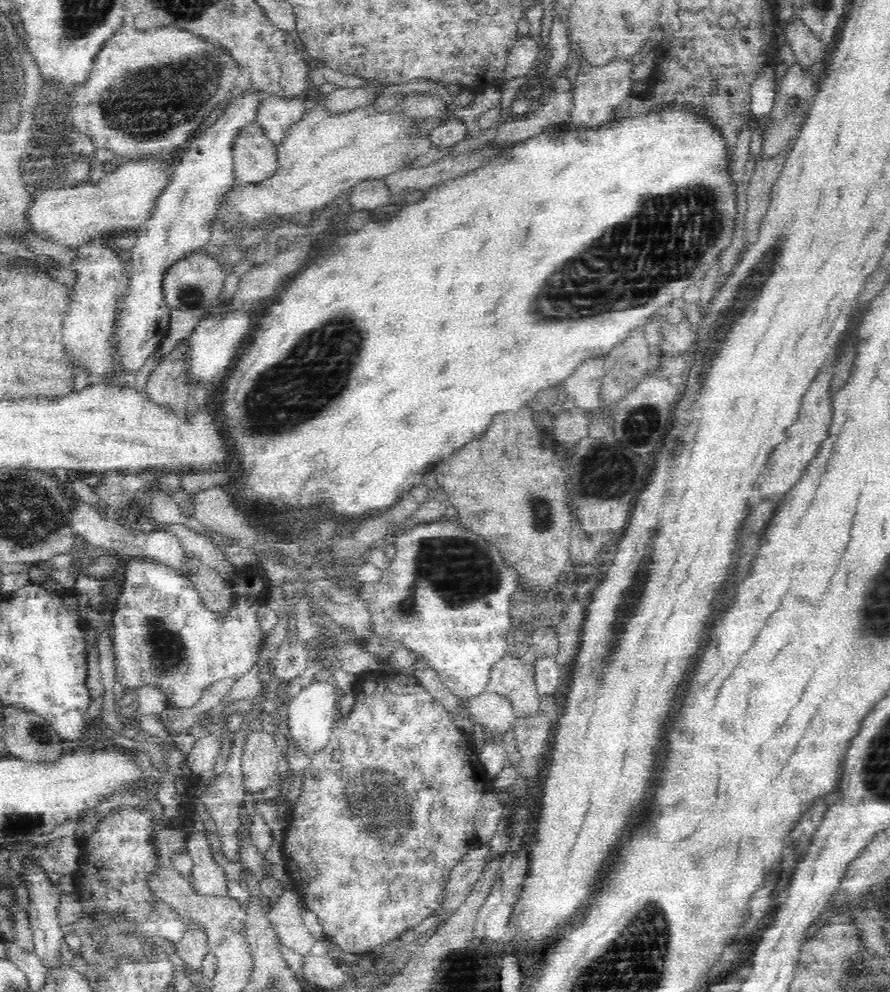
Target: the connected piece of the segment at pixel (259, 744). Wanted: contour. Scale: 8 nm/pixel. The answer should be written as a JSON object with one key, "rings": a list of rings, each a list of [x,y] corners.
{"rings":[[[263,730],[248,733],[245,738],[241,763],[243,787],[252,793],[260,792],[275,780],[279,748],[275,737]]]}

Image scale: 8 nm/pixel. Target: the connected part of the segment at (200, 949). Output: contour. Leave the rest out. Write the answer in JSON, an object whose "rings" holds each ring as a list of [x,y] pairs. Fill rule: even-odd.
{"rings":[[[188,918],[182,938],[176,943],[177,960],[188,965],[192,972],[202,970],[202,962],[209,950],[207,934],[194,918]]]}

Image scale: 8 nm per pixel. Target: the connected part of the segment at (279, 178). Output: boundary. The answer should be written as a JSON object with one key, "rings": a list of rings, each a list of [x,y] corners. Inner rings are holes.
{"rings":[[[373,103],[343,113],[332,113],[330,108],[324,105],[307,109],[305,115],[289,128],[288,134],[276,145],[278,149],[276,174],[260,183],[244,184],[244,188],[240,190],[232,188],[221,205],[216,219],[220,221],[224,231],[249,231],[260,226],[268,216],[282,216],[286,219],[285,223],[291,223],[289,221],[291,216],[298,212],[312,213],[324,209],[356,183],[366,179],[382,179],[391,172],[404,168],[406,162],[428,154],[433,144],[426,128],[420,128],[426,119],[426,116],[410,116],[408,112],[396,109],[396,106],[382,112]]]}

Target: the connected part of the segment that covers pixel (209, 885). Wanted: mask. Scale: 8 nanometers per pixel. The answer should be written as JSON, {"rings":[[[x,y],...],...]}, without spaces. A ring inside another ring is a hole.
{"rings":[[[203,831],[186,838],[185,851],[193,860],[189,882],[200,896],[226,895],[226,874],[214,860],[207,835],[208,832]]]}

